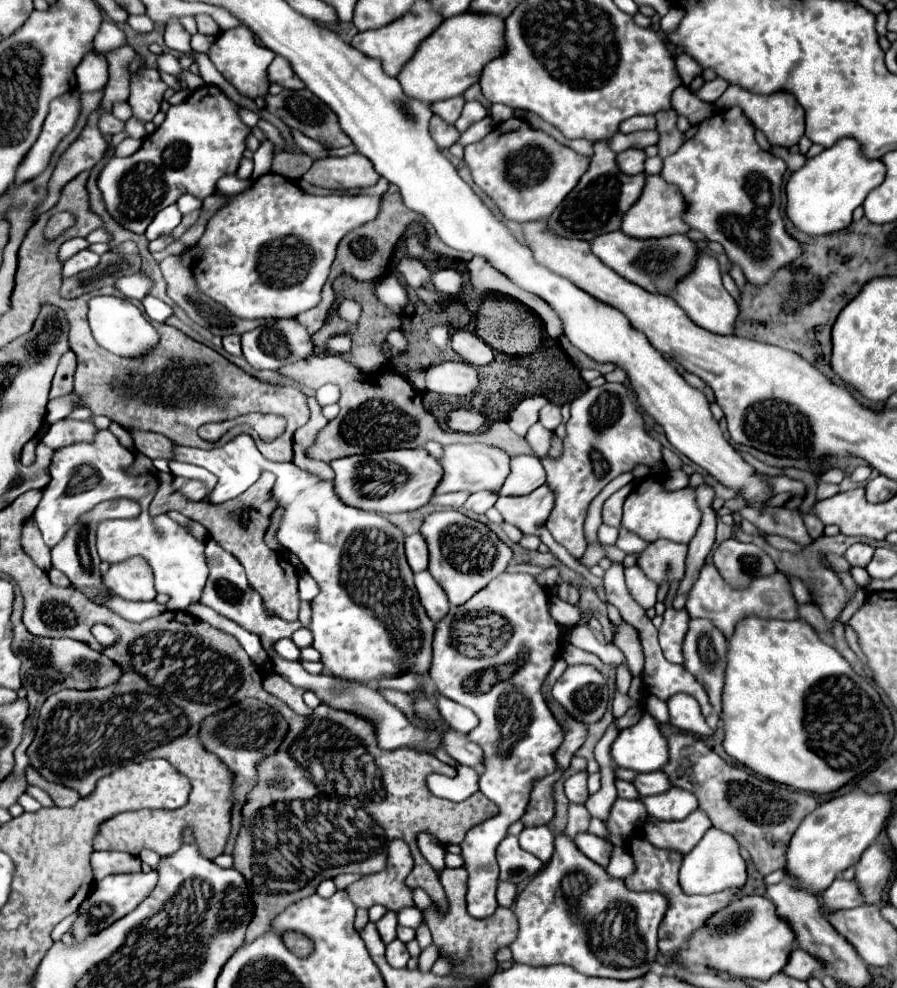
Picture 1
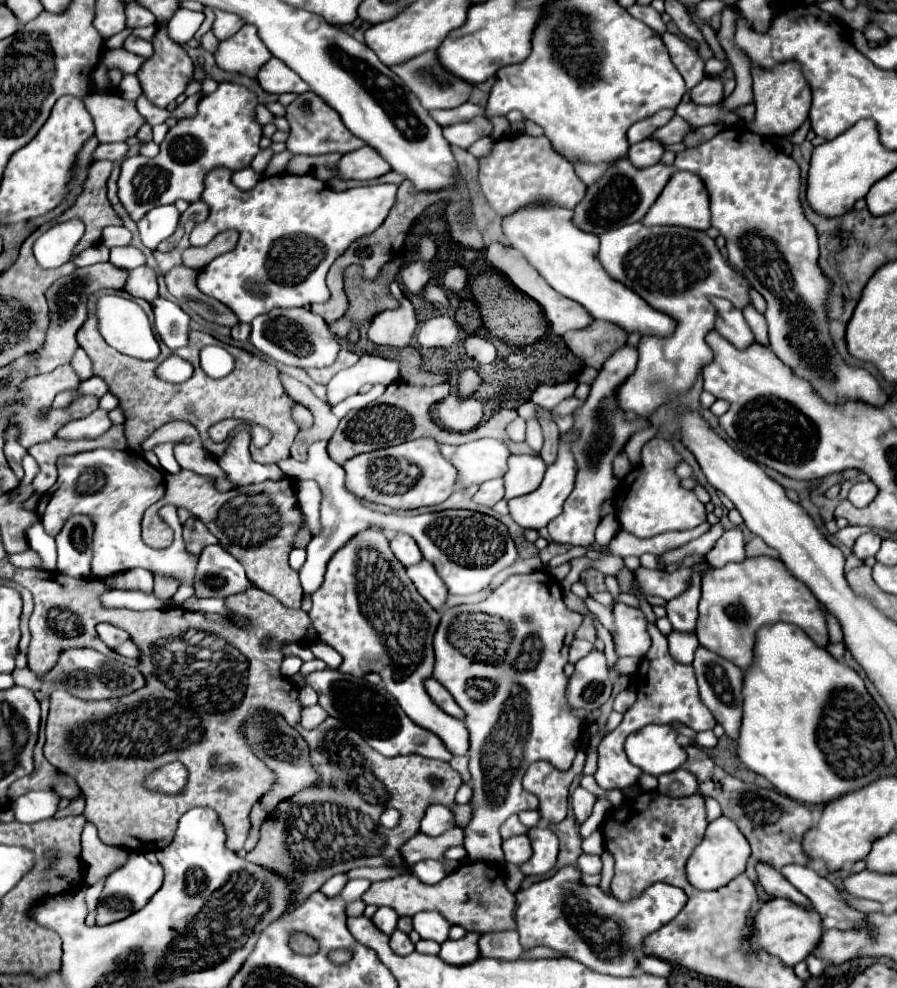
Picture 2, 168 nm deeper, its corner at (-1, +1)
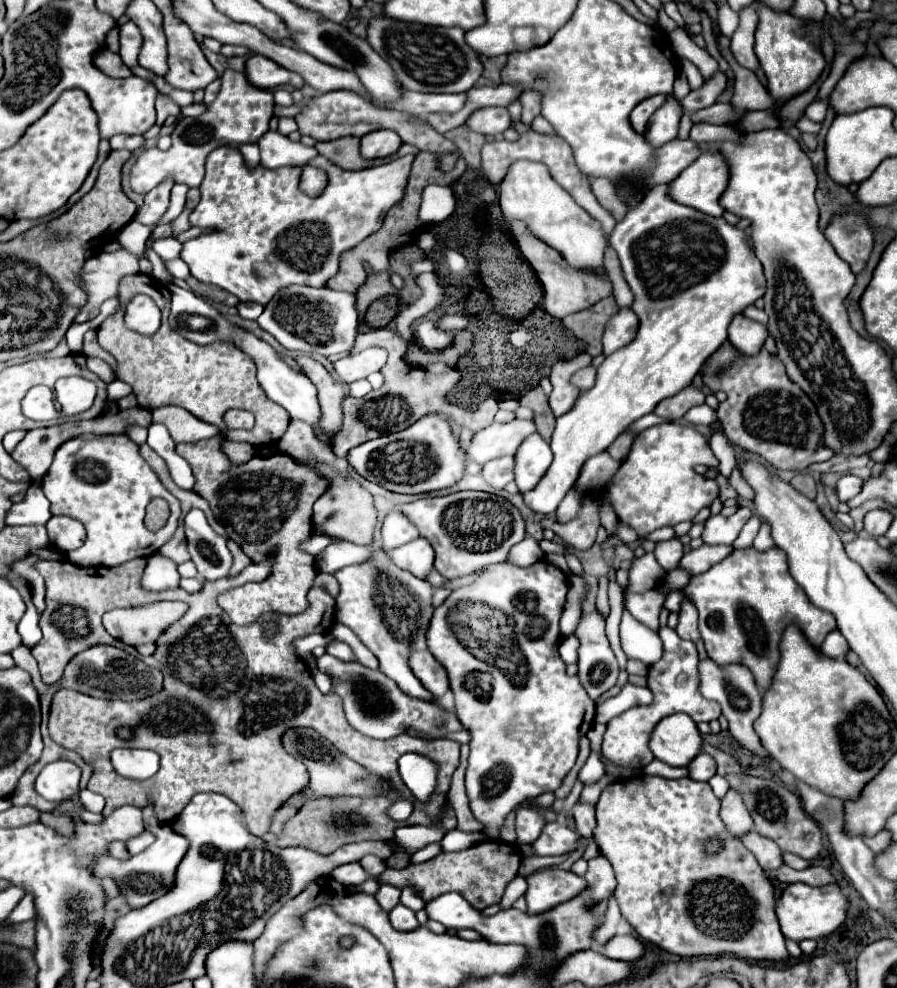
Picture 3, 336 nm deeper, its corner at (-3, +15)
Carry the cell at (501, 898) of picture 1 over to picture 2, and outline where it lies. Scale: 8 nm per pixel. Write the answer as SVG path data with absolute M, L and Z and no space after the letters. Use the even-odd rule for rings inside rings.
M508 864L506 867L507 876L505 884L512 893L516 893L521 886L521 882L525 875L520 871L519 867L513 864Z

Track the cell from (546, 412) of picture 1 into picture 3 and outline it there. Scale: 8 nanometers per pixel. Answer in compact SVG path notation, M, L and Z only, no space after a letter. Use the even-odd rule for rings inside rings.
M584 367L580 369L578 373L572 375L572 383L578 387L578 389L590 389L594 385L594 379L596 379L596 367Z

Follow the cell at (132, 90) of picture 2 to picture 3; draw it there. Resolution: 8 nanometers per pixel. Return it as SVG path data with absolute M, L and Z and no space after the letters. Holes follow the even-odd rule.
M132 21L118 27L120 29L120 57L124 65L138 65L138 51L142 47L142 35Z

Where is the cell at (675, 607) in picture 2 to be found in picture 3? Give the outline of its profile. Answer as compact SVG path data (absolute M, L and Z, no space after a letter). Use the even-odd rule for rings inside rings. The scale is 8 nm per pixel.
M684 599L682 603L682 611L680 611L680 623L676 627L676 633L682 637L682 639L688 639L688 641L700 641L700 633L698 633L698 611L696 607Z

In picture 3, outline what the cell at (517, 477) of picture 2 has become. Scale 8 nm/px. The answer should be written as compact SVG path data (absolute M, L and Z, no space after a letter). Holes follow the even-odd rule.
M538 433L528 437L516 453L514 471L516 471L516 485L520 493L534 489L540 483L540 479L546 475L550 463L552 463L550 445Z

